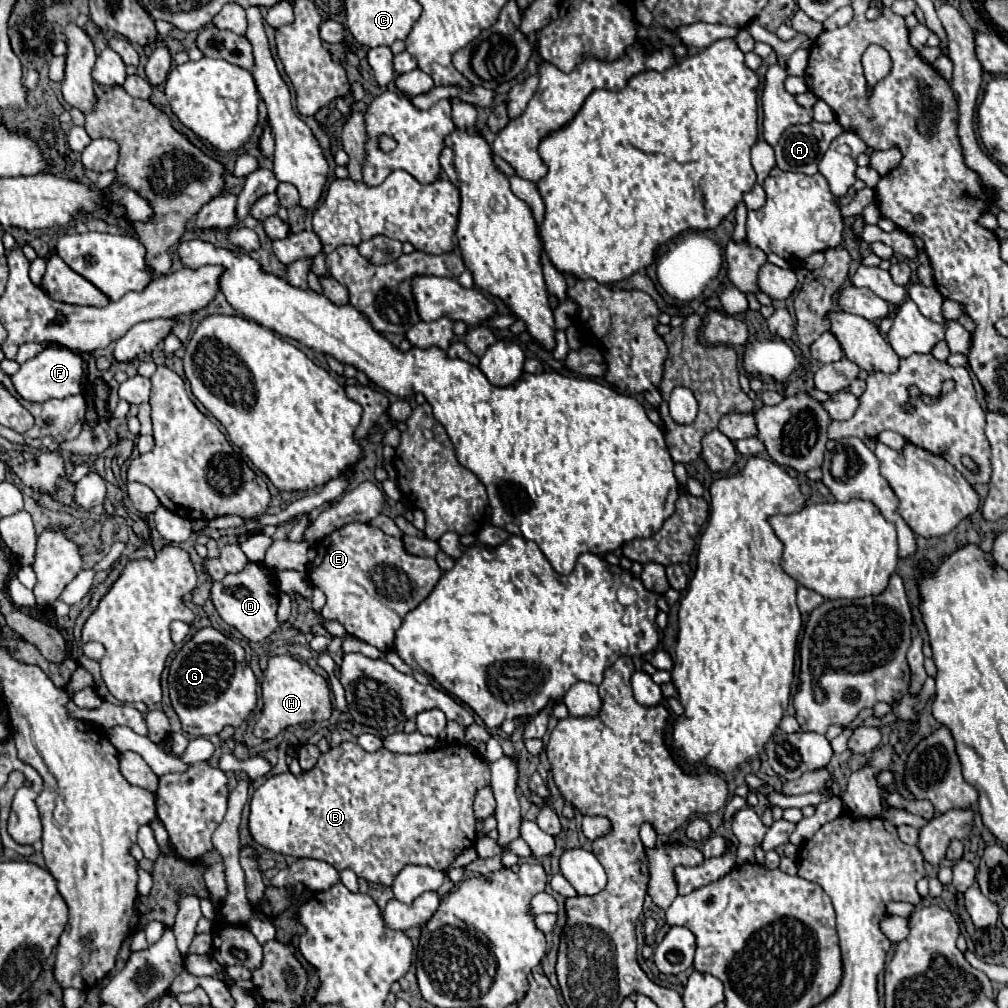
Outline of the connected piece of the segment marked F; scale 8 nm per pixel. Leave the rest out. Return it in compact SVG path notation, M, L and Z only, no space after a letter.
M48 346L36 358L26 360L20 366L20 370L12 376L16 392L24 400L34 404L42 404L52 398L66 398L80 394L80 380L82 380L82 358L68 348L54 348L54 346Z

